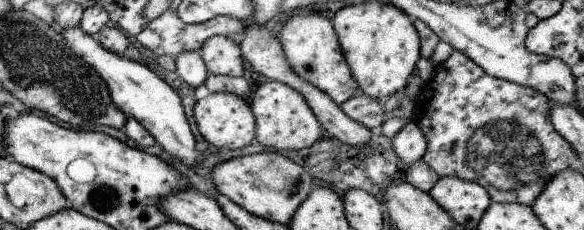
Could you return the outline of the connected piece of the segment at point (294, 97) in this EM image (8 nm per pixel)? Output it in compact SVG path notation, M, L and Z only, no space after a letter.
M268 81L250 96L249 103L255 115L255 138L262 145L282 151L282 149L301 150L314 145L321 136L322 124L314 115L304 97L293 87L279 81Z

